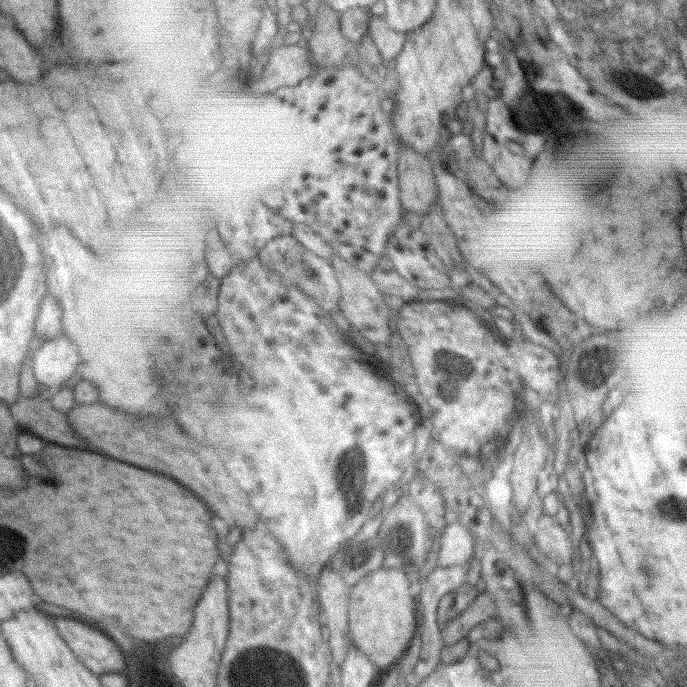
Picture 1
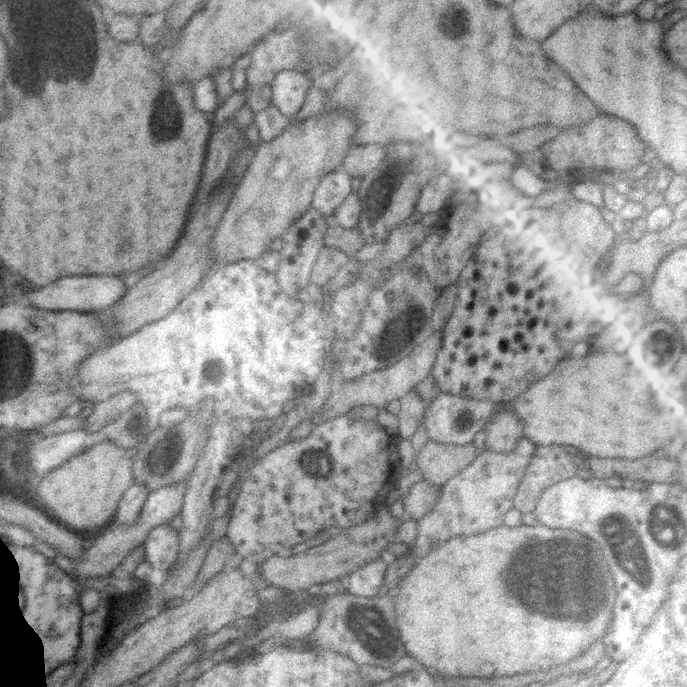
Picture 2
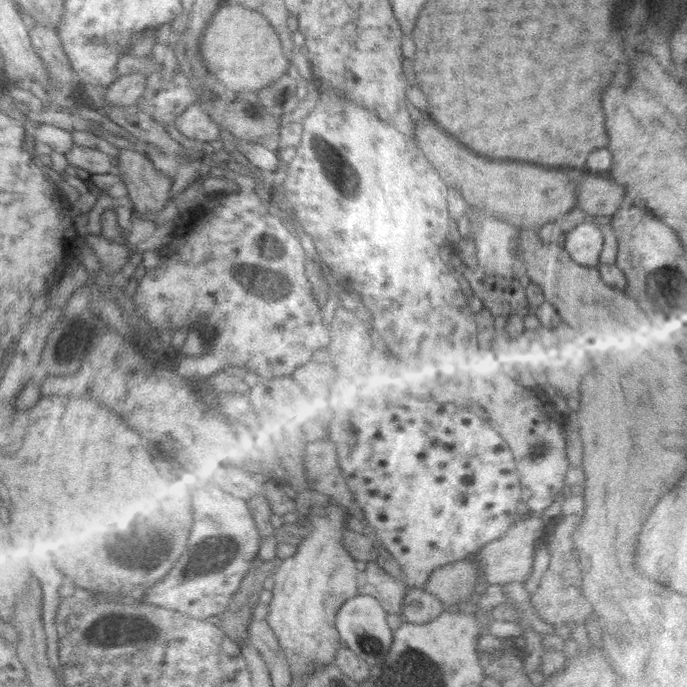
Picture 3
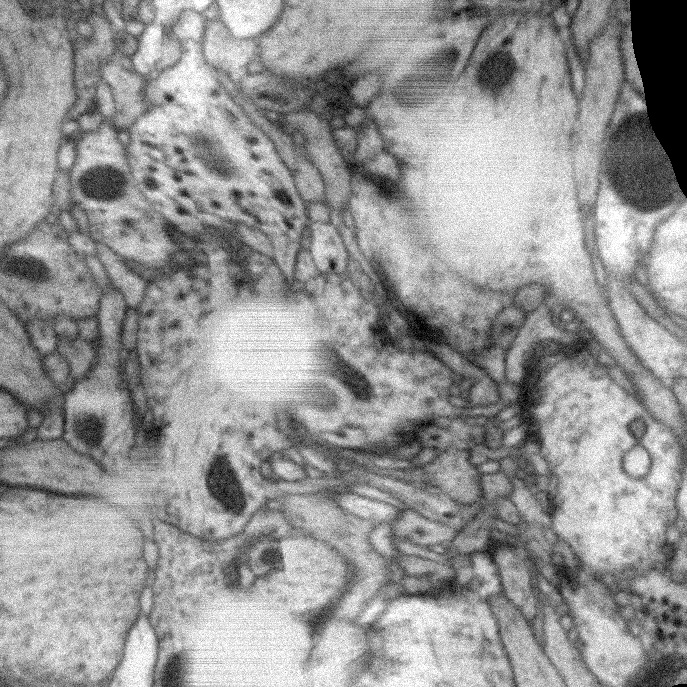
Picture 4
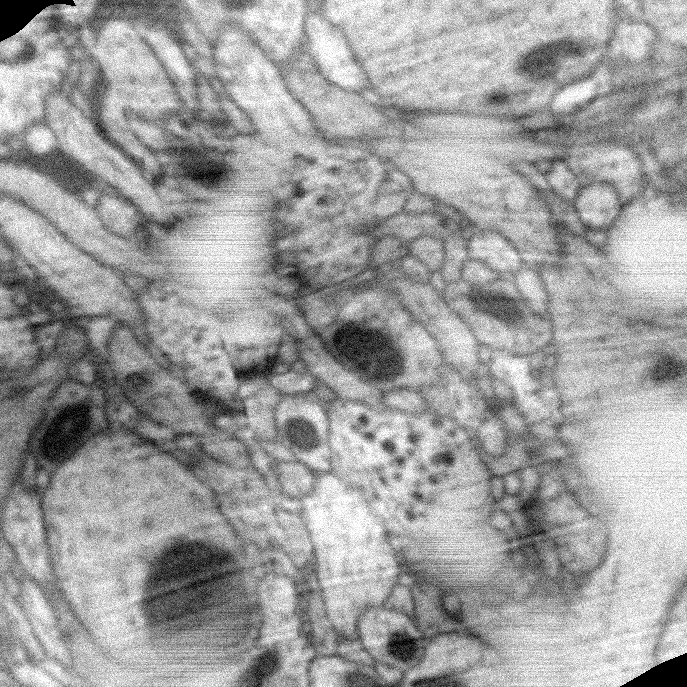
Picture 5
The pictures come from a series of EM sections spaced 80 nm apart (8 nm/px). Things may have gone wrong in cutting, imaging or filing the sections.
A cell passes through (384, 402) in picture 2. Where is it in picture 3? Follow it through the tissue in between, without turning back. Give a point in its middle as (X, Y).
(351, 344)

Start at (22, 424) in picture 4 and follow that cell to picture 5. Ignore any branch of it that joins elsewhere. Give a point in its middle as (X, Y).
(594, 206)

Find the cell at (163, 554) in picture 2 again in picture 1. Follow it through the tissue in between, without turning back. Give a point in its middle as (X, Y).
(455, 546)

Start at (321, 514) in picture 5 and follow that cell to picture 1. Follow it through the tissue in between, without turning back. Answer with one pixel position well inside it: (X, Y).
(429, 68)

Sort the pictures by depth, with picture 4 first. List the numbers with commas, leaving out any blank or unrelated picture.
4, 3, 1, 2, 5

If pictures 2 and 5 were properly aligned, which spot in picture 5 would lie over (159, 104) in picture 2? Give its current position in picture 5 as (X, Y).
(552, 53)

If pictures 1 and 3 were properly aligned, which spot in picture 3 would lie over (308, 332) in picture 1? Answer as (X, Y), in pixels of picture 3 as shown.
(397, 309)

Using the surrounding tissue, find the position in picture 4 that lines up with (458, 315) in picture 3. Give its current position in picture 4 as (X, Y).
(156, 351)

